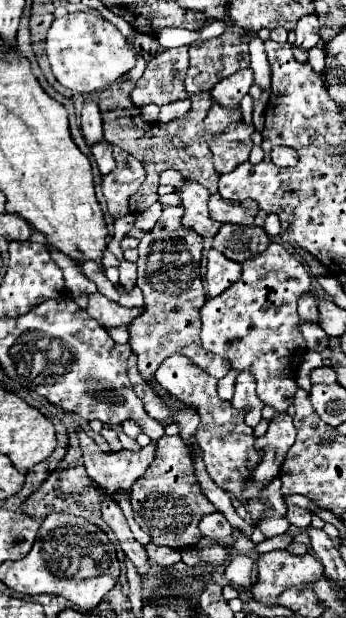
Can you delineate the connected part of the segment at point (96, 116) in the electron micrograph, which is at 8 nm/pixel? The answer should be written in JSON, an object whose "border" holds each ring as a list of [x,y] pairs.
{"border":[[[89,102],[81,112],[81,130],[89,146],[103,140],[103,128],[101,128],[101,114],[95,102]]]}

